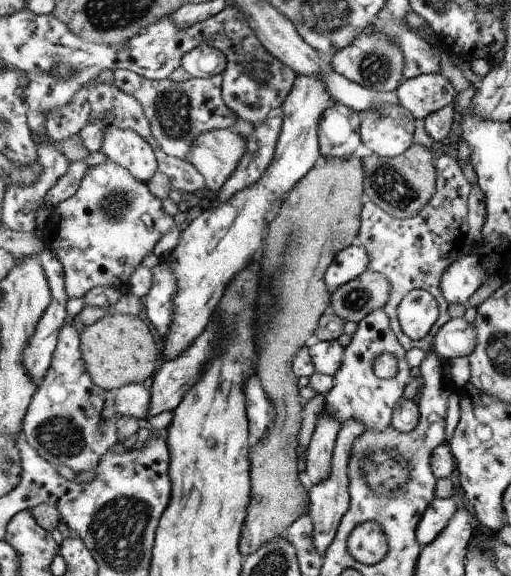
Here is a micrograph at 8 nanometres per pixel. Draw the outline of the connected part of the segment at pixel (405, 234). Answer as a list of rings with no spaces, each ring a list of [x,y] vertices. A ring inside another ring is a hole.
[[[440,156],[437,162],[438,191],[434,199],[423,207],[413,218],[398,219],[379,208],[371,201],[363,207],[363,227],[358,232],[356,244],[366,248],[371,255],[369,269],[386,277],[390,284],[390,297],[383,311],[390,317],[390,327],[397,333],[402,347],[409,352],[411,349],[431,351],[438,332],[450,322],[447,308],[449,303],[442,295],[443,273],[457,262],[468,242],[468,198],[473,185],[465,177],[459,161],[453,157]],[[414,290],[427,290],[438,302],[439,316],[431,332],[421,340],[411,340],[402,333],[398,323],[397,308],[406,295]]]

